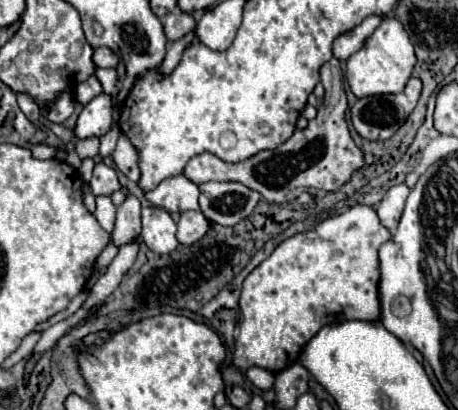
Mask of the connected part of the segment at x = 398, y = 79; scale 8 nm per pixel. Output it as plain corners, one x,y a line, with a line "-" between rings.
385,16
383,22
379,24
379,28
363,44
363,48
357,50
347,60
345,80
357,98
379,96
379,94
397,94
405,88
407,80
411,78
413,66
415,66
415,52
413,52
413,44
411,44
407,32
403,32
403,24
399,24
399,20
395,20
393,16

